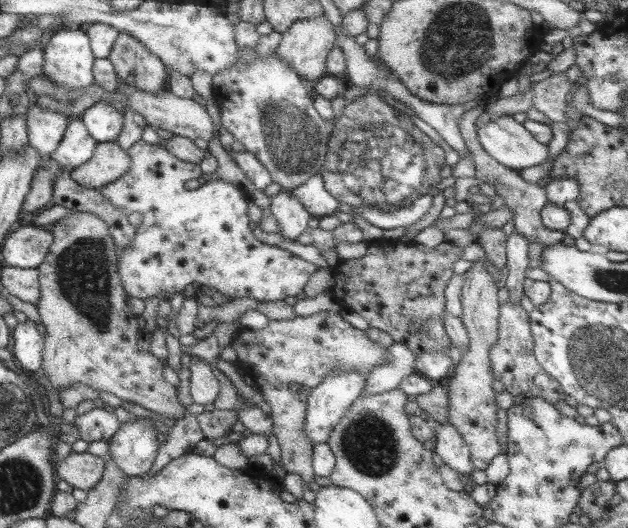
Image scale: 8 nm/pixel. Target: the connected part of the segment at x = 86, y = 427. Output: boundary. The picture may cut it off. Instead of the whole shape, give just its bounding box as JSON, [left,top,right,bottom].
[75,408,122,442]

